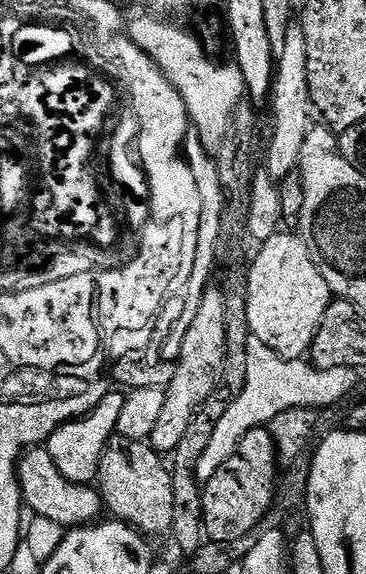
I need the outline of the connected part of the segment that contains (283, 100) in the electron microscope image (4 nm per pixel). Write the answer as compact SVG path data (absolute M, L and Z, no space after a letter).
M292 21L285 33L285 50L274 60L269 106L271 105L271 140L267 143L267 163L265 169L271 178L281 181L298 168L301 145L313 126L313 104L309 89L309 53L305 49L303 24Z

